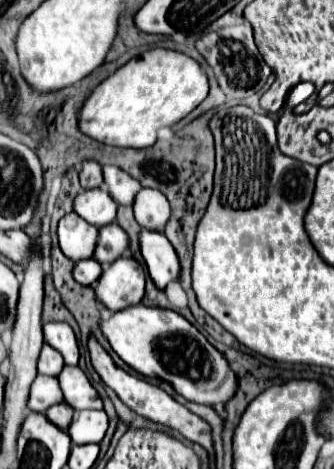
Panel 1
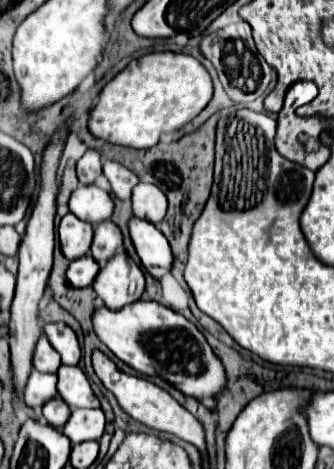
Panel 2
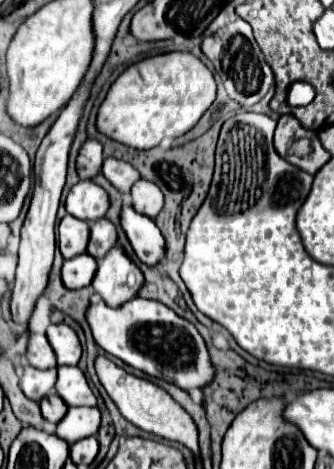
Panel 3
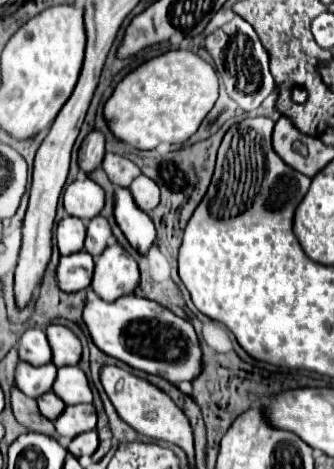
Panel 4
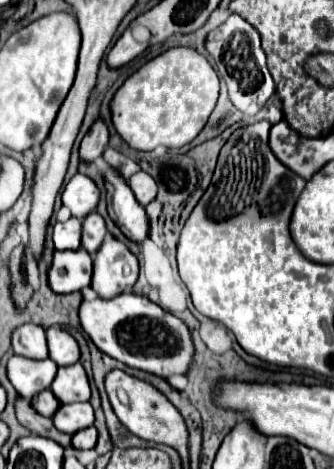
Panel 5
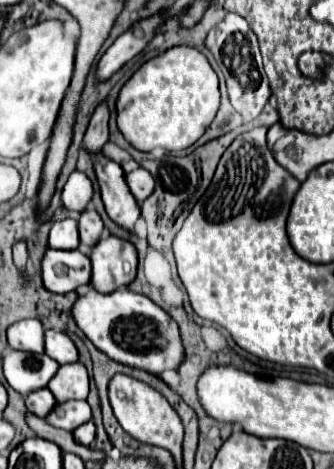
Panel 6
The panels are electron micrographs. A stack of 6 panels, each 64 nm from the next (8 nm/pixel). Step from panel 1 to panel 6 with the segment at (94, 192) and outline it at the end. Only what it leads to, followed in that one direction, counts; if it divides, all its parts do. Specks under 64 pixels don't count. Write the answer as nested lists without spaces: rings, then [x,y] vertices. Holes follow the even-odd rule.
[[[74,170],[68,176],[68,182],[62,190],[62,202],[68,210],[72,212],[82,212],[86,208],[86,204],[92,198],[92,182],[88,180],[88,176],[80,170]]]

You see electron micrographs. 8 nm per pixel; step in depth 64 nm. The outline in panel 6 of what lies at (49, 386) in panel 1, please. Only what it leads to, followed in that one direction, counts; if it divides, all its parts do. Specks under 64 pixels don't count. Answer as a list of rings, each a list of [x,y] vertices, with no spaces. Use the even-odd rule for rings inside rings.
[[[8,350],[2,356],[4,376],[22,396],[46,386],[56,374],[58,366],[60,364],[46,354],[32,354],[24,350]]]

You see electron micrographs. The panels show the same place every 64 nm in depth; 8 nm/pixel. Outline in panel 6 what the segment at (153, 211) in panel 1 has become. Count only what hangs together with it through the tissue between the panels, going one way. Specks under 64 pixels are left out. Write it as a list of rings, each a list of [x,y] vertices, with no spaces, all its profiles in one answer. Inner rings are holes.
[[[136,168],[136,170],[128,172],[126,174],[126,184],[128,184],[132,196],[138,202],[142,202],[144,198],[148,198],[152,194],[152,190],[154,190],[154,178],[144,168]]]

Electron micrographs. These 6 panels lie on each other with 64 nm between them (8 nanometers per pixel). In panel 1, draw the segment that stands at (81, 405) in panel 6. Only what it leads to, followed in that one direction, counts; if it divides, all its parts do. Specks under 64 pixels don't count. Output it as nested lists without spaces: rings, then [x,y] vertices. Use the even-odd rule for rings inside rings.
[[[80,410],[74,414],[68,426],[68,436],[74,444],[100,444],[108,428],[108,416],[104,410]]]

